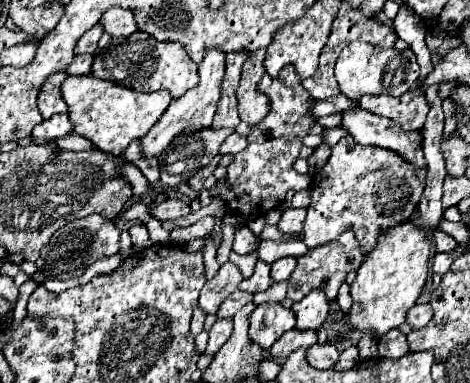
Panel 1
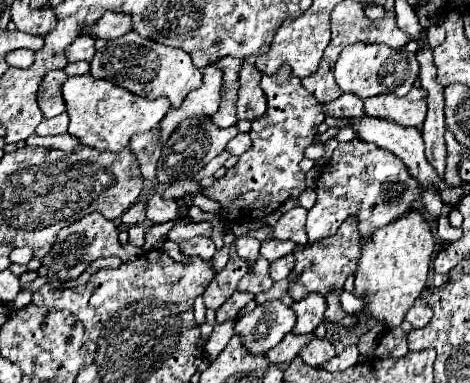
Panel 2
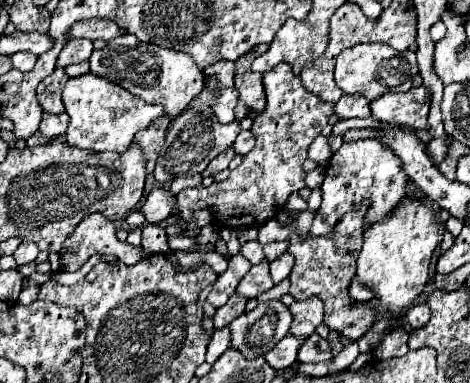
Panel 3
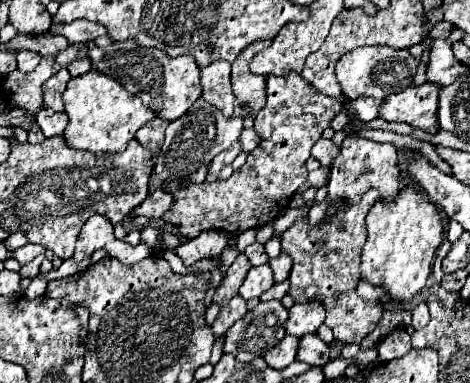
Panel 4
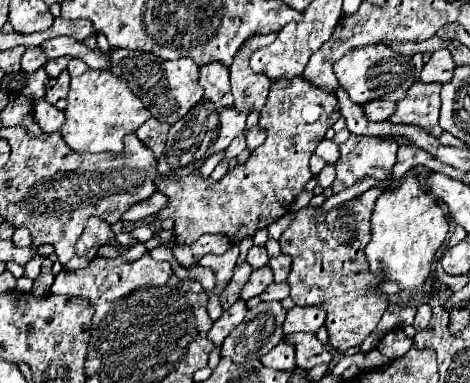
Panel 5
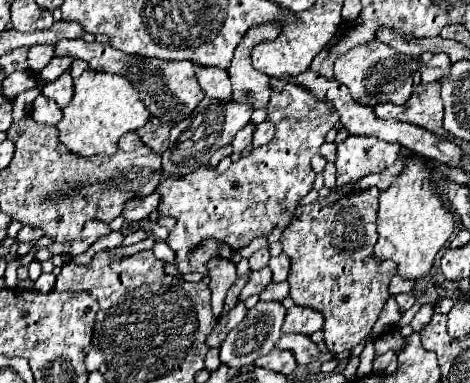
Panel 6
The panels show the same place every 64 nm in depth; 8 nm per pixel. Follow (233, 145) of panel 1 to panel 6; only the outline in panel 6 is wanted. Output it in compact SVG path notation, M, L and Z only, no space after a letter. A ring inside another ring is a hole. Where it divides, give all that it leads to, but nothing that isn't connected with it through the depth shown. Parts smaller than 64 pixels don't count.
M262 122L256 126L256 132L252 134L252 146L258 148L262 144L268 144L274 136L274 126L270 122Z

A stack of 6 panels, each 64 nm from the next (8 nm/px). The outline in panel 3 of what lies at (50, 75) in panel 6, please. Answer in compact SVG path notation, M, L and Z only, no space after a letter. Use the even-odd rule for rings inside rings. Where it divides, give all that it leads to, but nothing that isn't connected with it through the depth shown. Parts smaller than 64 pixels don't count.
M72 38L72 40L64 46L64 50L60 52L60 56L58 56L58 66L64 68L64 66L68 66L68 64L88 60L90 54L92 54L92 42L90 42L90 40Z

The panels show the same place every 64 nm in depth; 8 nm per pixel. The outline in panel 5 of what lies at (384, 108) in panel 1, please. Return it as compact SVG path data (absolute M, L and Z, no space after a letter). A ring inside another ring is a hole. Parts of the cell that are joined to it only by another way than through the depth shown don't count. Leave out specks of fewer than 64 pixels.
M414 82L402 100L396 102L396 112L388 118L394 124L412 124L432 136L440 136L440 84Z

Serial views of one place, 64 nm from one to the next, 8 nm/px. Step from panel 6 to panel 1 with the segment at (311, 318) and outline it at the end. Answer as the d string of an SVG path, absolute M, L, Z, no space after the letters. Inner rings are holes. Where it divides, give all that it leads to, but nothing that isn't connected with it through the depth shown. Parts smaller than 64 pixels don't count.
M312 290L306 298L300 302L294 302L292 306L296 314L296 328L298 330L310 330L320 328L328 316L328 298L320 290Z

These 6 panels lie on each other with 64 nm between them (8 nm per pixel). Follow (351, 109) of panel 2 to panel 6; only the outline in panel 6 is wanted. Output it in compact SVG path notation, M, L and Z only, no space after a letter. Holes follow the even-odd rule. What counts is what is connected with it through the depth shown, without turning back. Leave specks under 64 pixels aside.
M376 104L374 106L374 114L380 118L380 120L390 120L390 118L396 118L404 108L402 106L396 106L396 104Z

